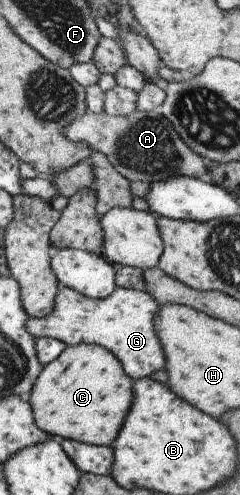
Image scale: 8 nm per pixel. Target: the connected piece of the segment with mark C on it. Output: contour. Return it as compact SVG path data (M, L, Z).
M83 343L69 346L60 357L46 365L46 373L36 381L28 400L35 406L37 424L48 435L74 438L98 446L114 446L135 404L134 385L134 379L126 373L124 362L116 353L103 345Z

